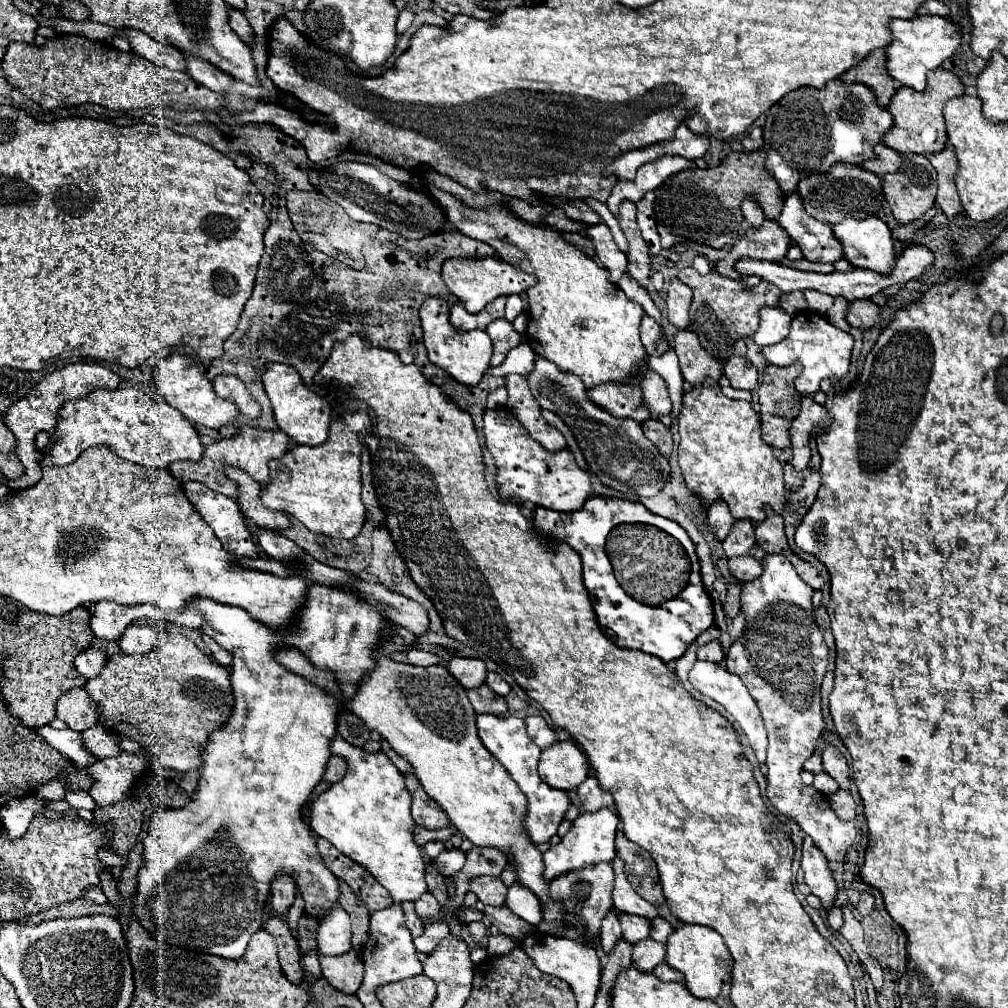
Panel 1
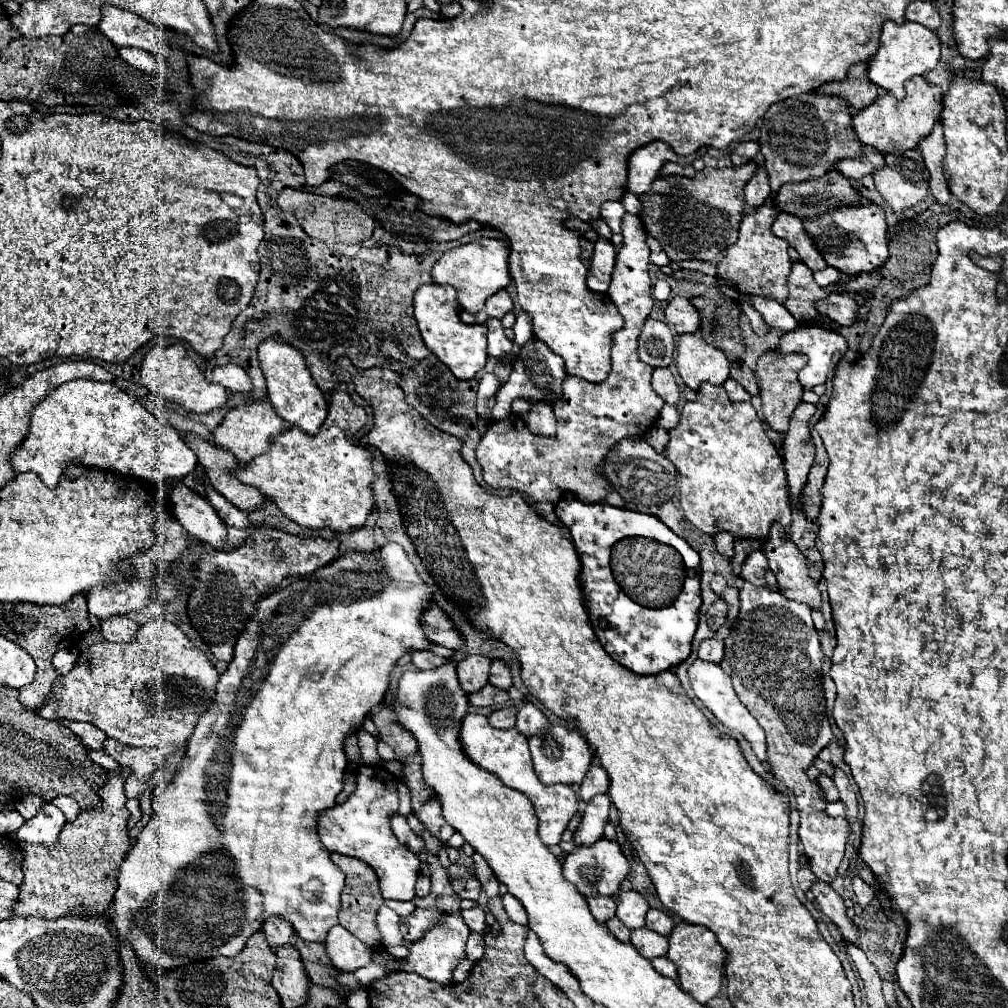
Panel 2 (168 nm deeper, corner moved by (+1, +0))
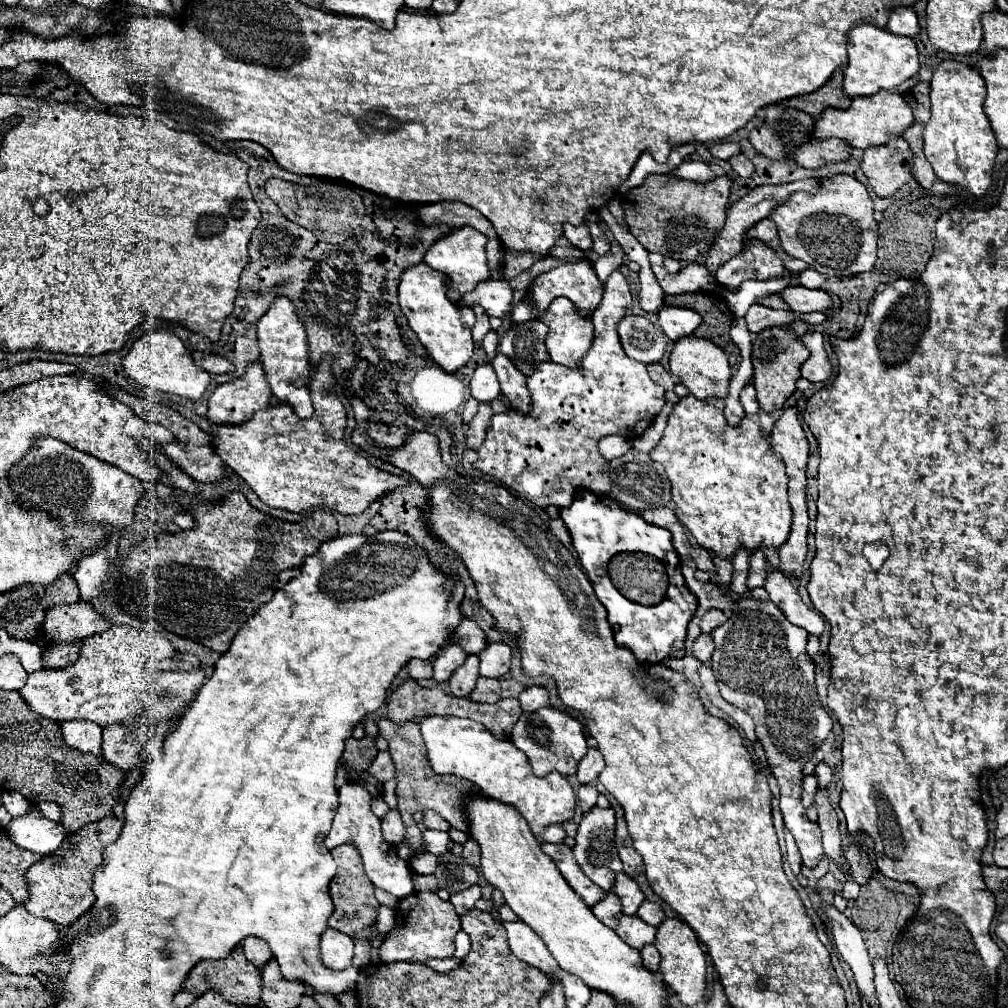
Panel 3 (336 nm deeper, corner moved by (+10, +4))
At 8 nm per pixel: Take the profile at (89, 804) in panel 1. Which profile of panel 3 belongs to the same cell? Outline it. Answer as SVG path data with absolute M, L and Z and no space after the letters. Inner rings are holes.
M40 801L40 803L36 803L36 809L40 809L48 819L52 819L56 823L62 821L62 809L60 809L60 805L56 805L52 801Z

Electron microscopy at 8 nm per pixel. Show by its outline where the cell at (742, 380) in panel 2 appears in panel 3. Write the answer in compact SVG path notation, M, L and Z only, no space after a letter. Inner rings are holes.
M746 383L746 385L744 385L744 389L742 389L742 393L740 393L740 401L742 401L744 411L746 411L748 415L758 413L758 403L756 403L756 387L754 387L752 383Z

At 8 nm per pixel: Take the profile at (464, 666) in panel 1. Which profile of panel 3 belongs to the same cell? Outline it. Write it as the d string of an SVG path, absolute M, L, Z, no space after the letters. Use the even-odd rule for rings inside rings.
M468 655L466 661L452 673L448 683L454 697L468 697L478 679L478 665L480 665L478 655Z

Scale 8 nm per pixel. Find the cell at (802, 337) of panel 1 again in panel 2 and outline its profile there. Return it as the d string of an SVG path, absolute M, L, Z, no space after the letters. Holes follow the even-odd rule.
M799 325L781 337L779 351L807 355L809 363L799 371L799 381L805 389L811 389L827 381L831 359L837 351L847 351L847 341L837 331L827 331L817 325Z

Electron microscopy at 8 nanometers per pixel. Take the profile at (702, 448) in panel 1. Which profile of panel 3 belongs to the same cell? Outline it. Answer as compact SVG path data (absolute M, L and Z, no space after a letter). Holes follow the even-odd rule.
M688 395L680 399L668 417L662 439L650 451L650 457L664 465L672 485L672 501L676 503L674 513L704 549L716 553L718 557L732 557L738 547L746 547L748 551L758 547L778 549L786 543L792 525L786 467L782 459L772 453L760 427L750 417L744 417L740 425L730 425L722 409L724 405L718 397L700 401L694 399L694 395Z

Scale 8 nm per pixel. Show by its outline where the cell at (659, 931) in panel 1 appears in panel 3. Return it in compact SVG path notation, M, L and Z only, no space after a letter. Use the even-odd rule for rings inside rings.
M644 901L644 903L640 905L640 909L638 909L638 917L640 917L642 921L658 927L658 925L664 921L664 911L662 911L660 905L650 903L650 901Z

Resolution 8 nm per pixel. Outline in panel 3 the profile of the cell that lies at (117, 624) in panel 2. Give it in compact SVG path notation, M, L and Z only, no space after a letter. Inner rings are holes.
M84 601L74 605L56 605L44 617L44 631L56 643L76 643L110 627L110 619L96 613L94 607Z

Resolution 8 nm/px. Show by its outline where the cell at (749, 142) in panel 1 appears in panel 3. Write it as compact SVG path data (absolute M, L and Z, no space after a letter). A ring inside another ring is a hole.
M732 141L712 143L708 149L710 149L712 157L716 157L716 159L724 159L724 161L728 161L730 157L734 157L734 155L740 153L740 145L738 145L738 143L732 143Z

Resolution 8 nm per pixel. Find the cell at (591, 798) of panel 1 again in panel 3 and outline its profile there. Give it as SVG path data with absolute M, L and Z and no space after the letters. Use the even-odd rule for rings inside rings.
M588 749L588 753L584 755L584 759L578 765L576 779L582 785L596 783L596 779L598 779L598 775L600 775L602 769L604 769L604 757L602 757L602 753L598 753L598 749Z

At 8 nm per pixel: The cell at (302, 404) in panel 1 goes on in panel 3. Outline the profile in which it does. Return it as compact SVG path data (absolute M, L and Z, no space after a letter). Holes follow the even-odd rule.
M278 297L272 303L272 309L258 321L258 345L260 345L260 363L266 373L266 381L280 403L286 403L294 409L300 419L308 419L314 413L310 401L310 359L306 345L306 331L296 317L294 305L286 297Z

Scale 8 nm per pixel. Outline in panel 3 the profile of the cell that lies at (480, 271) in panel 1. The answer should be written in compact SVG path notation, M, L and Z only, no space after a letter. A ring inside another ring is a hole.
M460 227L454 229L450 235L438 239L430 251L424 257L424 263L432 267L434 271L440 271L450 277L450 289L448 297L450 301L458 303L468 291L472 291L480 281L490 279L490 267L488 267L488 257L486 257L486 235L476 231L474 227Z

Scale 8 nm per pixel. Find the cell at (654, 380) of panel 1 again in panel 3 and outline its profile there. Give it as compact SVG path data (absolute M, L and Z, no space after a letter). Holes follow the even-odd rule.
M650 363L648 365L648 375L656 385L662 385L666 391L674 389L674 381L672 375L662 367L662 363Z

